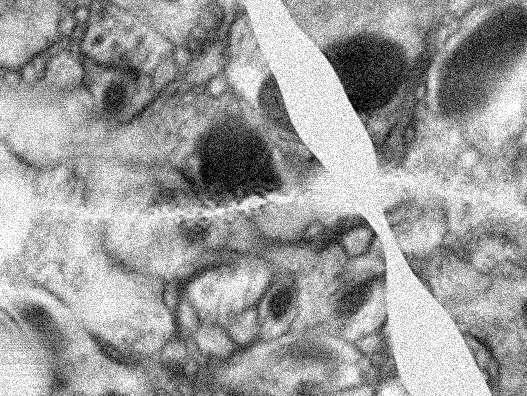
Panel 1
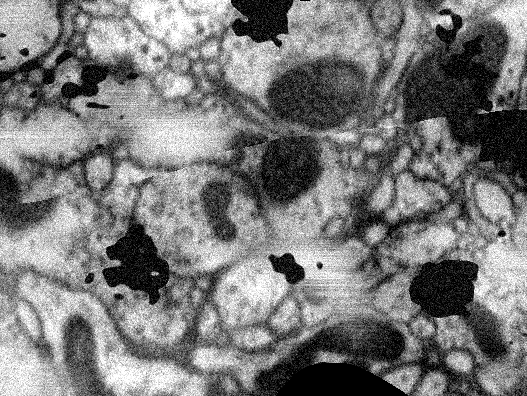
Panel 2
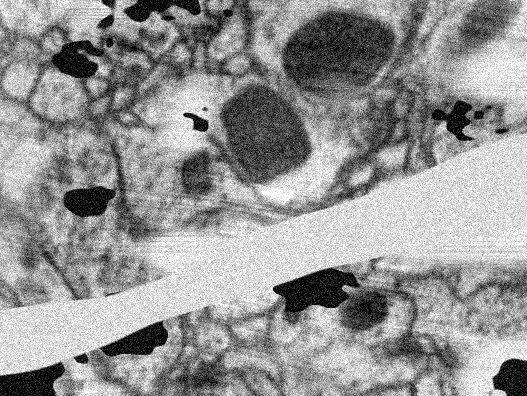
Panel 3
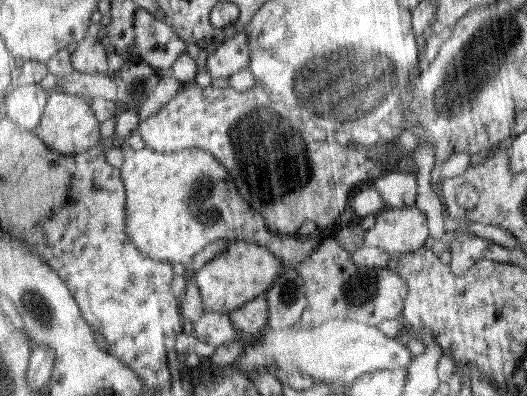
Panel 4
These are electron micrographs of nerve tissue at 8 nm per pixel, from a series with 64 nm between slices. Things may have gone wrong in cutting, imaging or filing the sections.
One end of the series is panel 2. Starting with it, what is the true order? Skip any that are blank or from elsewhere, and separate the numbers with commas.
2, 1, 4, 3

